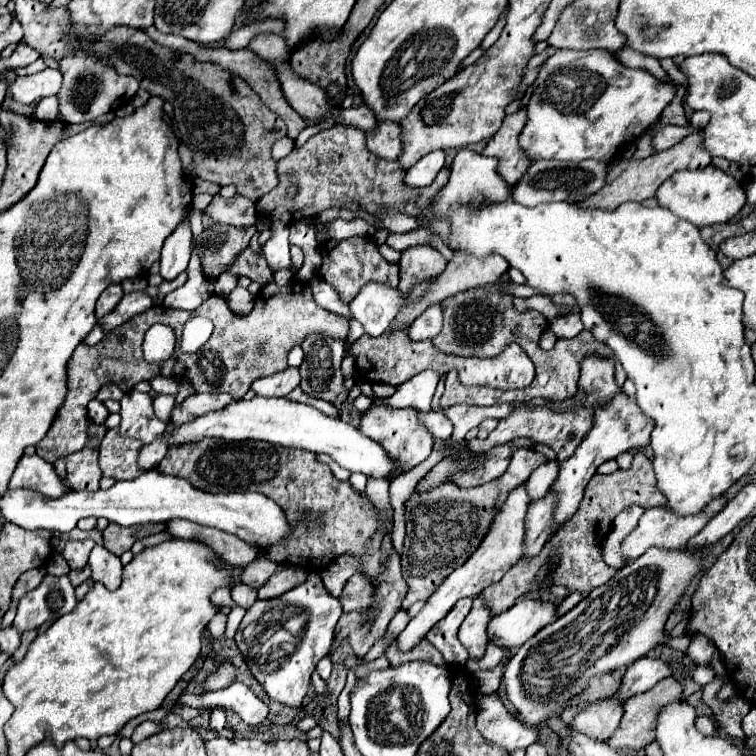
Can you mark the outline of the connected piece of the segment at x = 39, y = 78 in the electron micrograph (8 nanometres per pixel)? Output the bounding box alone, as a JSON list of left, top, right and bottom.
[10,68,60,104]

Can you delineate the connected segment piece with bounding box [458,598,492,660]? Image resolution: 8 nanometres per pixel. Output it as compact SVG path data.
M474 598L474 606L470 610L470 614L466 616L466 620L460 626L460 642L466 646L470 660L480 660L486 652L486 624L490 622L490 612L486 612L486 604L482 604L482 600Z

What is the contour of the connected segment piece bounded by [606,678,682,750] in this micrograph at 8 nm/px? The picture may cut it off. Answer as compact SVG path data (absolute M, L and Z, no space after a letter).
M666 678L658 682L654 688L636 694L626 700L624 716L616 732L606 740L606 744L614 750L630 748L642 750L646 744L654 742L656 714L658 706L666 706L674 700L680 700L682 686L674 678Z

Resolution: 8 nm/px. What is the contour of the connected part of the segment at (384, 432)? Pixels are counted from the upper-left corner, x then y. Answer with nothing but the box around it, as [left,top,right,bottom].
[360,406,432,470]

